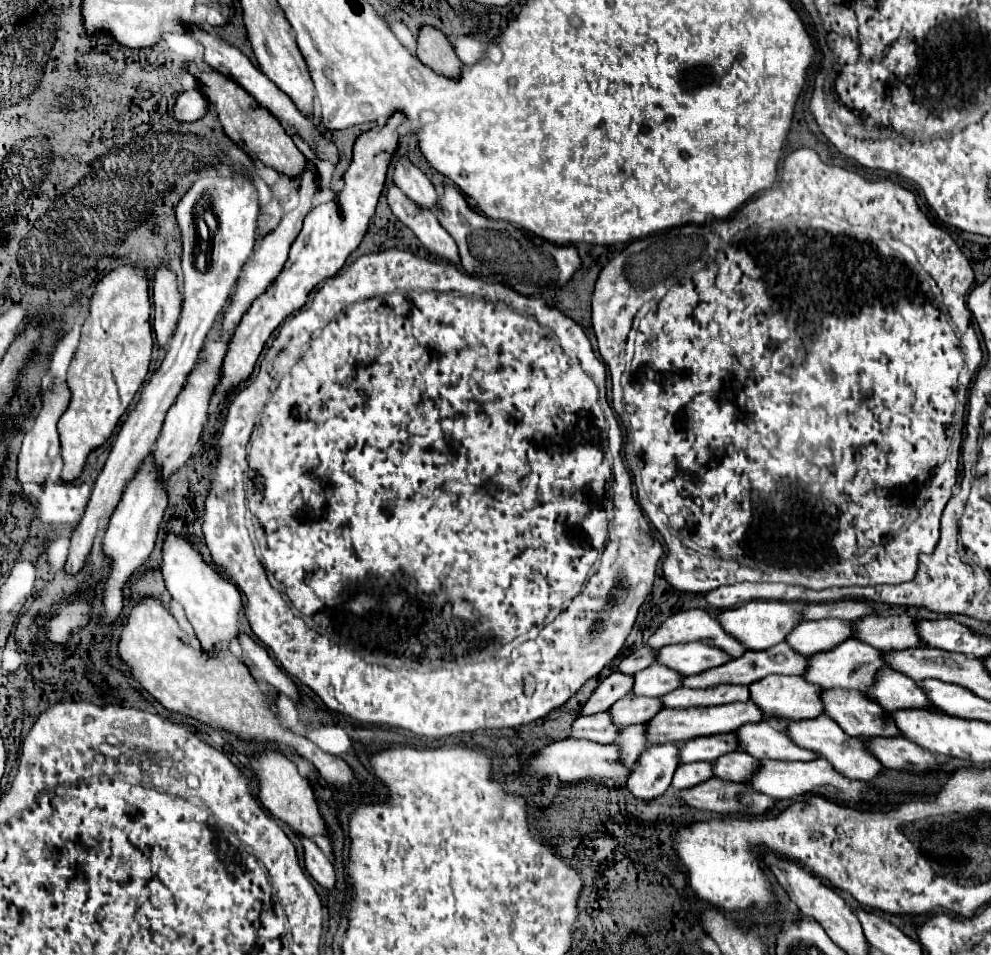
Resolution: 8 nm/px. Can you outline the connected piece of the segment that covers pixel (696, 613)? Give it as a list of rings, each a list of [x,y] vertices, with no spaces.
[[[689,609],[669,617],[649,639],[649,645],[661,649],[665,645],[691,641],[701,641],[719,647],[731,657],[741,657],[747,651],[747,647],[741,641],[723,631],[721,623],[717,621],[717,615],[711,615],[705,609]]]

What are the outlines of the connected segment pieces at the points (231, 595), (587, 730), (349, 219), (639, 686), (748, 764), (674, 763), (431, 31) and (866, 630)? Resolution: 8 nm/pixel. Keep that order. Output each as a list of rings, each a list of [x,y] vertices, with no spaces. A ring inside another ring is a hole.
[[[167,533],[163,541],[161,573],[163,573],[167,591],[177,603],[183,605],[185,615],[193,625],[195,635],[199,637],[205,651],[215,651],[225,641],[231,641],[237,637],[239,611],[243,609],[241,595],[237,587],[231,581],[227,581],[211,563],[203,561],[201,553],[195,549],[193,541],[187,535]]]
[[[595,713],[589,717],[579,717],[571,727],[571,737],[591,739],[597,743],[615,743],[619,727],[611,721],[611,713]]]
[[[395,113],[387,125],[379,131],[367,131],[363,133],[353,151],[353,161],[349,169],[343,175],[343,189],[335,193],[331,201],[325,205],[315,207],[303,221],[301,233],[295,237],[289,257],[283,265],[283,271],[279,273],[277,281],[273,281],[265,293],[259,295],[259,299],[253,301],[249,311],[243,315],[241,323],[235,329],[235,337],[229,343],[227,357],[223,361],[223,373],[221,373],[221,383],[217,387],[217,393],[227,393],[241,381],[245,381],[255,363],[257,357],[265,345],[265,341],[271,337],[271,333],[287,319],[287,315],[299,311],[307,303],[307,295],[323,281],[333,277],[347,261],[347,257],[359,247],[363,235],[367,233],[369,221],[375,213],[377,199],[385,187],[385,175],[389,161],[397,149],[397,125],[403,123],[405,117]]]
[[[653,663],[651,667],[635,673],[633,693],[645,697],[663,697],[663,693],[675,691],[681,685],[681,679],[683,675],[669,669],[667,665]]]
[[[743,751],[727,753],[713,763],[715,777],[725,779],[725,781],[747,781],[755,775],[759,765],[761,765],[761,761],[757,761],[755,757],[751,757],[749,753],[743,753]]]
[[[651,745],[633,767],[627,779],[629,791],[639,799],[655,799],[663,795],[679,767],[679,747],[677,745]]]
[[[431,25],[419,27],[417,57],[427,67],[431,67],[435,73],[441,73],[447,77],[455,77],[461,71],[461,61],[455,55],[451,43],[439,29]]]
[[[869,615],[853,623],[855,637],[885,651],[903,651],[923,647],[917,629],[917,619],[909,615]]]

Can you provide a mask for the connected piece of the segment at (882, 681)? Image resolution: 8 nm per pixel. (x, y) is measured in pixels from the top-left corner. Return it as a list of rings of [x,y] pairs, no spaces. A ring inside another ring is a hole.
[[[887,667],[877,673],[875,685],[867,693],[875,697],[875,701],[887,711],[919,709],[919,707],[935,709],[935,705],[931,705],[931,699],[921,691],[921,687],[915,681]]]

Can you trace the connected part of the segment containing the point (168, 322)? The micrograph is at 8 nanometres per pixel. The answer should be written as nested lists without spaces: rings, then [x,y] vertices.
[[[159,265],[153,275],[153,329],[159,343],[167,343],[181,315],[181,293],[175,281],[175,271]]]

